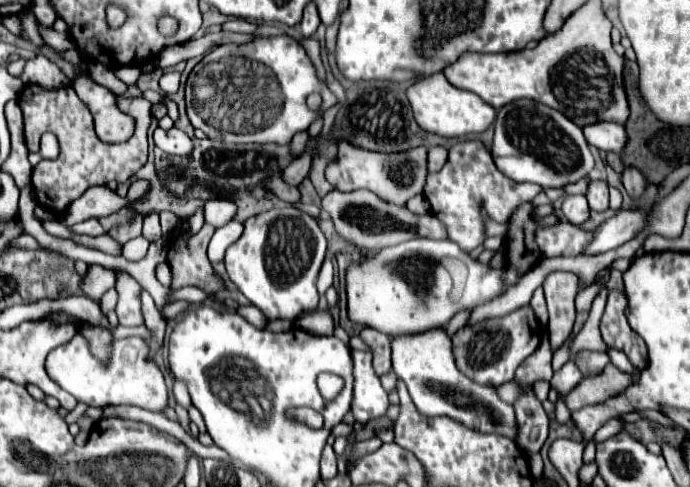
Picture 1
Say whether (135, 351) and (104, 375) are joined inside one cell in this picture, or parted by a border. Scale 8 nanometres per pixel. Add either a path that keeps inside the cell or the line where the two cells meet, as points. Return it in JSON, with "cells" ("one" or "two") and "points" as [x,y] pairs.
{"cells":"one","points":[[118,365]]}

